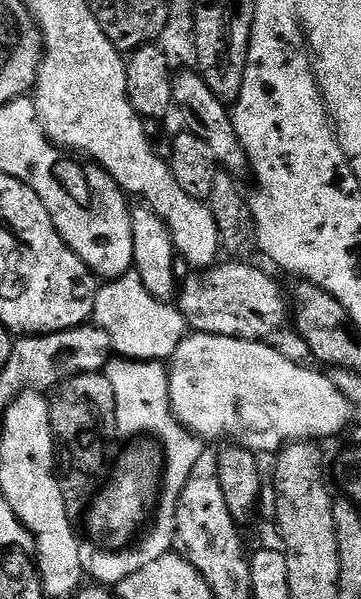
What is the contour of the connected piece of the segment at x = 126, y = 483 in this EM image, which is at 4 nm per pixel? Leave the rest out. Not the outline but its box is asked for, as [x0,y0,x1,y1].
[87,439,167,551]

